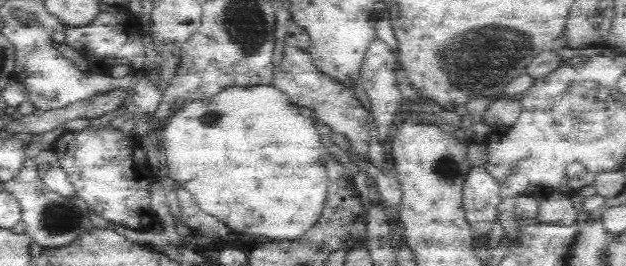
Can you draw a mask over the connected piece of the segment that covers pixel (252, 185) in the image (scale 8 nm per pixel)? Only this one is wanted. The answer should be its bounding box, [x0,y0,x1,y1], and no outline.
[156,84,331,240]

